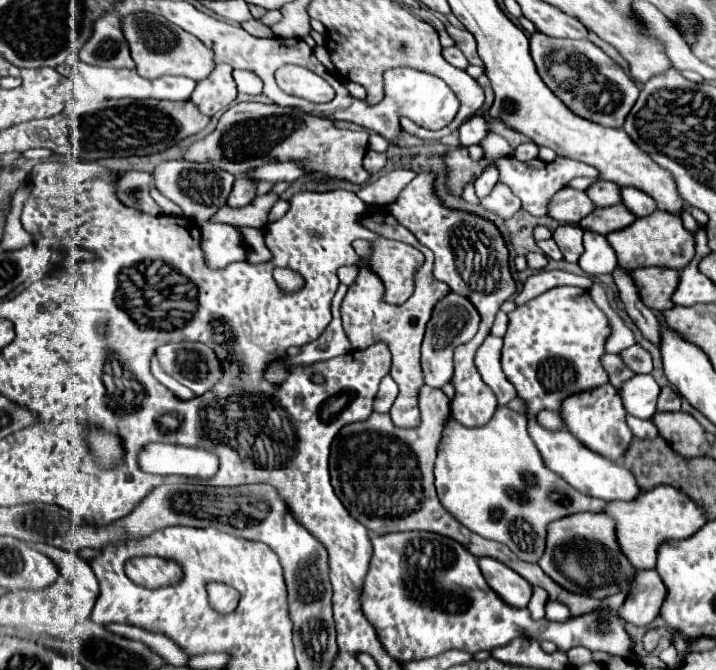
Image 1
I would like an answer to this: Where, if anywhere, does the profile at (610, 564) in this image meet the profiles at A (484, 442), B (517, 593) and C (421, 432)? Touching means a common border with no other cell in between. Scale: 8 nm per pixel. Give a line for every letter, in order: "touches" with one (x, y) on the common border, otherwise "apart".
A: touches (561, 518)
B: apart
C: touches (565, 588)

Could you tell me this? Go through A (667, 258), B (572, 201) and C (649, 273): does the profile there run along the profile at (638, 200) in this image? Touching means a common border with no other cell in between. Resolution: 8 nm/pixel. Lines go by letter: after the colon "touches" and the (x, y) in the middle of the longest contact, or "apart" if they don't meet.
A: touches (648, 215)
B: apart
C: apart

